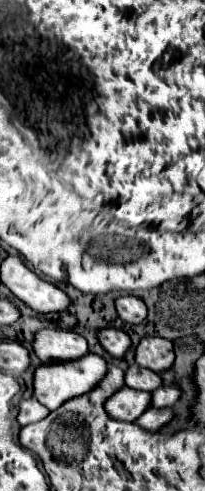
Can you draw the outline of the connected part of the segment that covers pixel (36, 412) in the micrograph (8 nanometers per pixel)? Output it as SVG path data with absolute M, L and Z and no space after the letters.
M31 397L31 399L27 399L27 401L21 401L17 421L21 423L21 427L25 427L25 425L29 425L29 423L35 423L35 421L47 417L47 415L49 415L49 409L43 407L37 399Z

